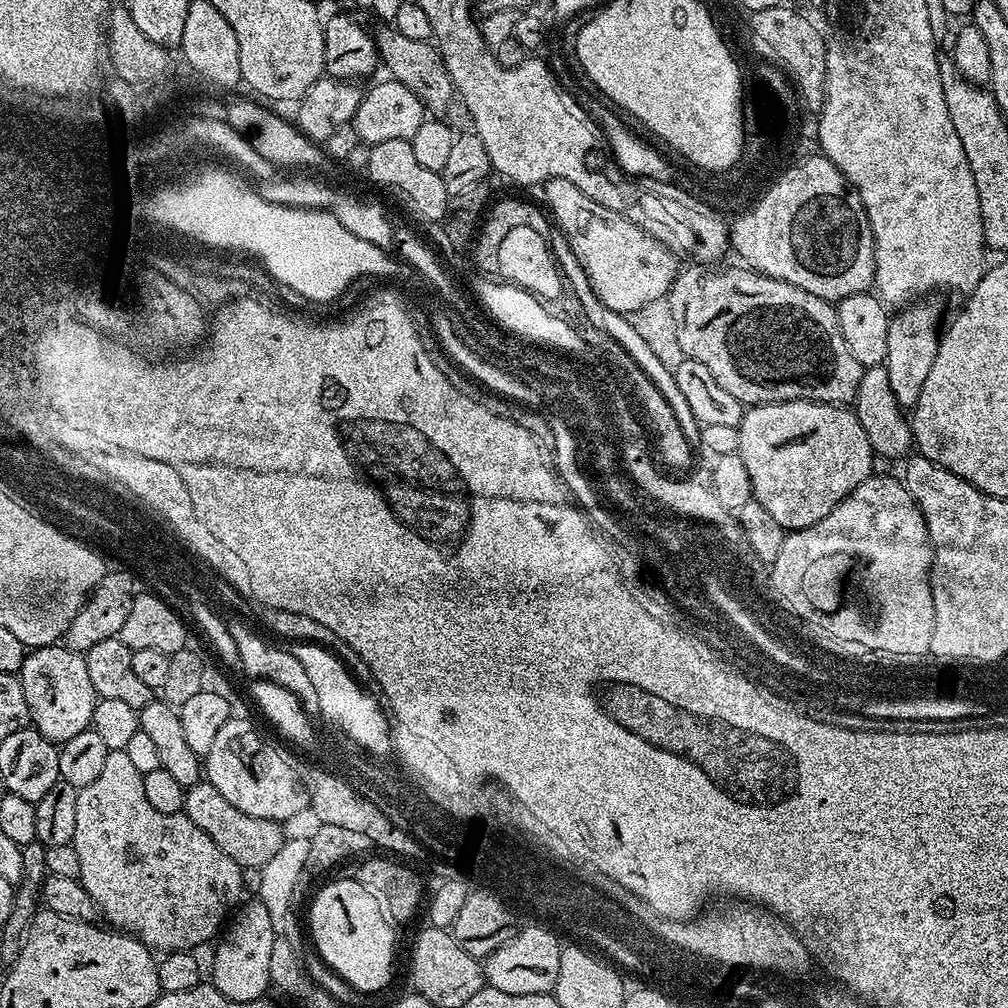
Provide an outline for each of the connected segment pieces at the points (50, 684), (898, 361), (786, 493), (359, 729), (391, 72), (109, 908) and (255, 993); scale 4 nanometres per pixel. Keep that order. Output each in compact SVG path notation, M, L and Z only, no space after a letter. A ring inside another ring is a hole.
M60 642L31 649L25 655L18 675L22 694L26 694L31 727L37 728L47 740L59 746L90 727L98 697L81 653Z
M928 298L905 307L888 322L886 358L882 366L890 378L890 390L894 390L894 398L898 398L900 407L905 410L916 407L918 394L922 394L922 386L930 374L930 366L934 366L934 354L938 354L942 335L942 308L932 300L935 299Z
M791 400L790 402L774 402L773 404L754 404L745 411L744 417L740 419L740 433L738 434L738 446L742 462L746 462L746 471L750 474L750 486L752 487L752 499L762 502L762 507L778 521L778 526L785 530L797 528L809 528L814 522L822 522L838 502L842 502L852 491L866 478L873 475L872 460L874 453L870 446L870 438L866 438L866 430L862 430L862 422L858 422L855 411L851 407L838 404L827 404L821 400Z
M292 644L290 651L294 654L294 658L298 658L299 664L306 669L306 675L310 677L310 683L318 693L321 716L328 712L328 716L332 716L332 722L340 720L340 724L344 724L344 728L348 728L348 732L352 732L352 736L360 740L359 744L368 744L372 752L384 752L384 748L393 748L392 725L387 711L375 695L372 697L367 692L369 689L365 685L359 684L349 674L339 656L317 644Z
M384 22L379 27L380 29L375 29L374 39L379 63L388 67L387 75L402 82L406 90L414 90L414 94L424 103L429 113L444 114L448 103L454 100L454 89L444 59L440 57L440 49L427 40L418 42L414 38L405 38L403 34L398 34L391 23Z
M109 750L98 778L94 778L94 782L90 782L90 786L79 789L76 825L74 825L74 838L71 843L74 854L78 854L78 870L80 871L78 879L80 885L86 890L86 894L90 894L90 898L96 903L97 913L101 917L105 916L109 920L107 923L113 929L135 936L145 946L160 954L196 950L199 944L217 939L218 933L225 927L230 913L241 903L244 892L242 870L234 862L234 858L230 858L230 854L222 854L222 850L218 850L218 846L214 846L214 842L210 838L210 834L206 834L206 830L194 826L194 822L190 822L190 818L183 812L162 814L160 811L154 810L154 806L150 806L150 802L146 798L146 789L142 787L143 781L144 773L139 772L130 763L130 758L123 750Z
M259 898L245 899L227 921L215 945L217 948L212 956L210 977L212 987L226 994L226 998L234 1002L261 999L265 995L264 991L269 991L270 988L270 946L274 946L276 941L278 935L276 928L277 925L270 918L270 910L262 906Z

